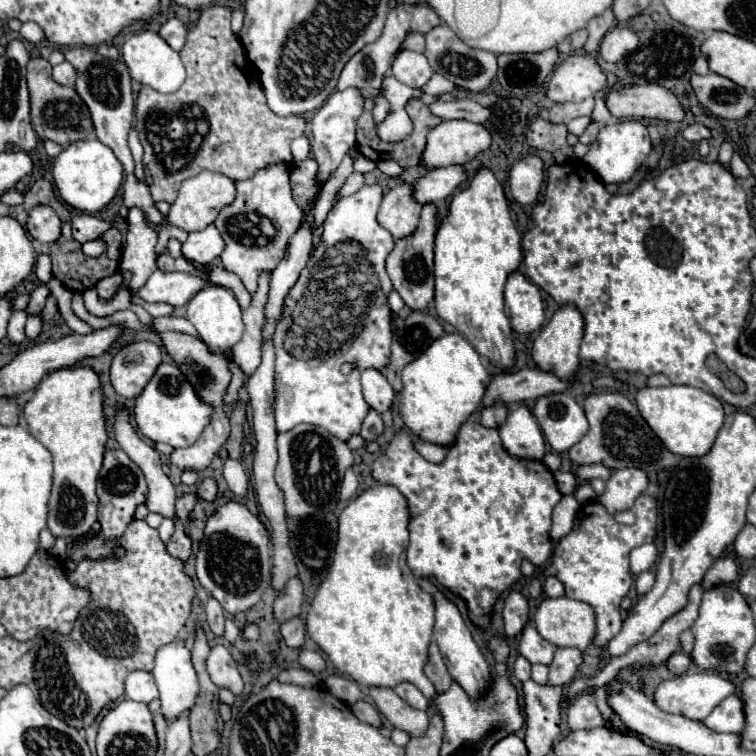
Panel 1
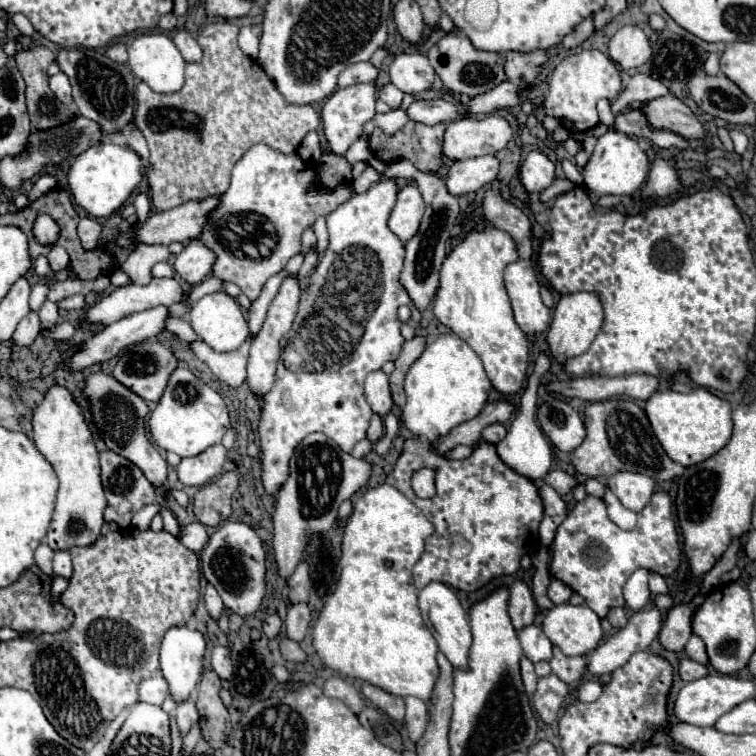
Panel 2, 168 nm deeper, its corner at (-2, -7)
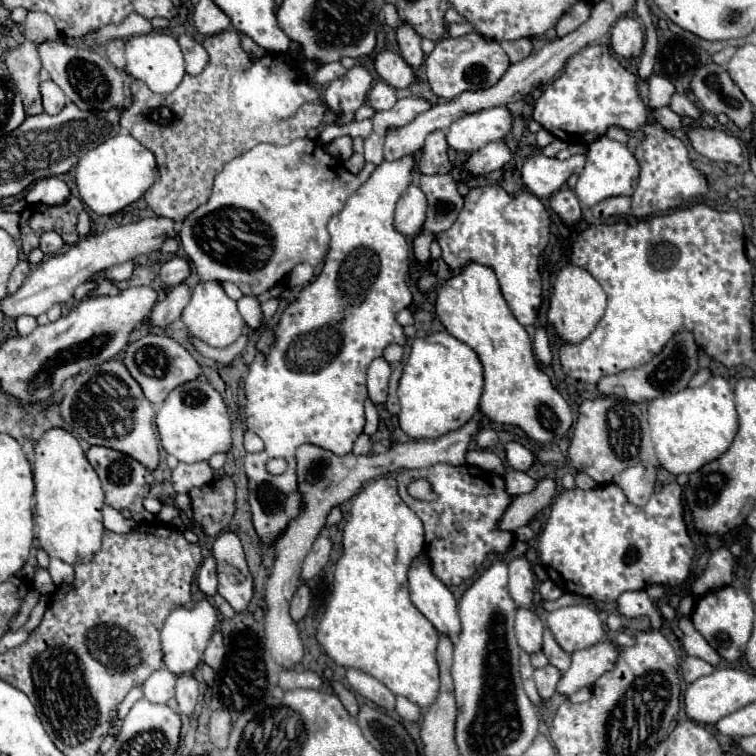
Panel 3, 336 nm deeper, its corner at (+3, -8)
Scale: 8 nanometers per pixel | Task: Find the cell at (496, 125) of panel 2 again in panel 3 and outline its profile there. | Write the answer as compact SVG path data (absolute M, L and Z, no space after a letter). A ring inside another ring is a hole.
M503 106L481 110L455 120L447 130L447 144L457 152L477 152L485 144L505 138L511 124L511 114Z

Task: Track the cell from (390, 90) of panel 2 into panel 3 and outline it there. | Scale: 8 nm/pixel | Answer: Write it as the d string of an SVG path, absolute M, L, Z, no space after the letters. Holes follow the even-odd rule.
M377 82L367 96L367 104L373 106L375 110L389 110L395 106L395 102L397 102L395 88L385 82Z

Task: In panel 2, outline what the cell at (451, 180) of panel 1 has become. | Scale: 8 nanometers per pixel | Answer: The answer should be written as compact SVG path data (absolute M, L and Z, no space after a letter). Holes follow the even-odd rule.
M482 155L472 159L454 161L448 171L446 185L452 195L466 195L490 185L498 177L500 161L494 155Z

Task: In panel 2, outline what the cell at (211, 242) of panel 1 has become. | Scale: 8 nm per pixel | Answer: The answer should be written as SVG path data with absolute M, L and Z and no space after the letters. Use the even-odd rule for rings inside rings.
M194 239L188 247L184 247L184 251L176 257L178 257L178 263L174 259L174 271L178 271L178 275L190 285L196 285L202 279L206 279L216 259L216 255L198 239Z

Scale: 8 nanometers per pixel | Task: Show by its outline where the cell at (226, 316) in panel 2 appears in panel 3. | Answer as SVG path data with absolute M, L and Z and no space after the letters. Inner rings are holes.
M199 282L193 290L189 304L185 306L185 310L181 314L181 320L185 322L185 326L189 328L189 332L193 336L197 336L199 340L207 342L213 348L227 348L245 330L245 320L241 318L235 302L223 292L219 282Z

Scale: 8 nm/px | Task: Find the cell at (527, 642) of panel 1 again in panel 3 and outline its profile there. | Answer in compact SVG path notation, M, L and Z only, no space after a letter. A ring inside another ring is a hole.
M519 608L515 618L515 636L519 646L527 654L537 654L541 650L541 634L543 634L543 622L531 610Z

